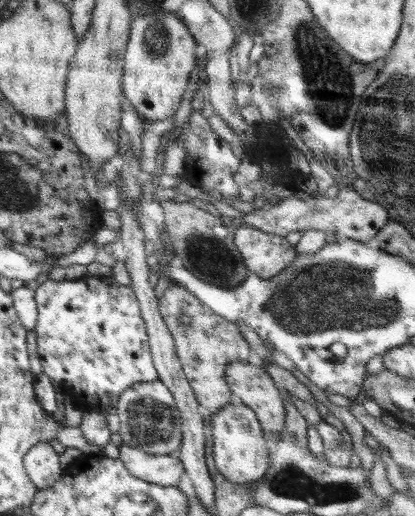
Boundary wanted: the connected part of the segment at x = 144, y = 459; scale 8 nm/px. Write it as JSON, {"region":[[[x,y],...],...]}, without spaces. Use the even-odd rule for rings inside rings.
{"region":[[[128,445],[119,446],[120,456],[126,470],[139,479],[162,486],[177,486],[185,468],[180,460],[168,455],[151,455]]]}

